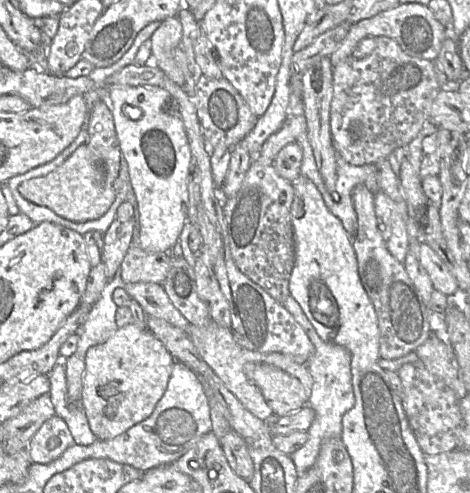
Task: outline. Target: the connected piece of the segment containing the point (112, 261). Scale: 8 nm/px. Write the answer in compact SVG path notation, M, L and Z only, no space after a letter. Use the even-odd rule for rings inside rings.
M115 219L104 233L101 262L105 266L107 281L114 277L129 247L132 245L134 227L134 219L128 221Z

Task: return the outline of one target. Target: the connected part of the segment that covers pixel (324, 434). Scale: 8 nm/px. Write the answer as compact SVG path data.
M291 295L285 299L283 305L304 329L315 348L314 354L307 362L308 370L314 380L308 405L315 411L315 419L307 431L307 442L301 449L290 456L298 476L300 476L314 464L320 447L325 440L341 438L342 418L355 404L351 375L351 354L343 346L324 342L298 302Z

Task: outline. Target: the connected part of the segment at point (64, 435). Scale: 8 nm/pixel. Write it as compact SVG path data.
M54 415L33 435L28 443L28 453L32 463L47 464L59 458L74 444L66 422Z

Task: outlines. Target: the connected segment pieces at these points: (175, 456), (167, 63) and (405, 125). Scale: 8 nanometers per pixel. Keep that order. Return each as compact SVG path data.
M175 361L166 391L151 415L121 435L102 440L107 446L101 448L108 448L108 452L113 452L107 455L112 457L110 460L147 471L177 461L210 431L212 431L210 406L199 376L182 362Z
M177 16L163 20L150 38L151 60L177 85L184 87L185 78L174 57L174 50L180 46L182 25Z
M377 37L377 46L369 56L363 59L349 56L334 66L330 131L337 155L355 166L388 159L395 149L407 147L418 135L440 90L433 61L406 54L392 38Z

